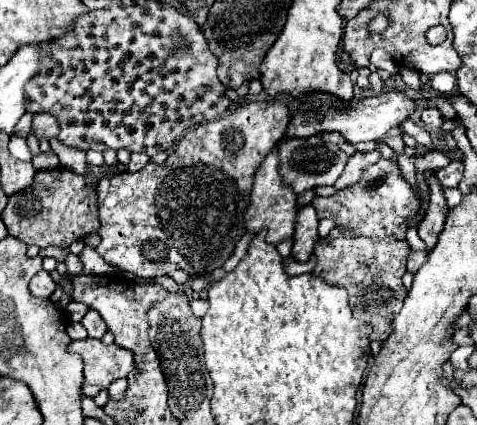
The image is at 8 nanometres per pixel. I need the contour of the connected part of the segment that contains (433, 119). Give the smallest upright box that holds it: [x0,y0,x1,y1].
[421,108,443,128]

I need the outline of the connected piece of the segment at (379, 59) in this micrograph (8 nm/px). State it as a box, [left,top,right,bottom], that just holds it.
[371,50,399,78]

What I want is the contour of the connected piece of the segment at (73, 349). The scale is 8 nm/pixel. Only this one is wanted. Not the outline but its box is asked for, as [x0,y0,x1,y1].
[69,338,135,398]

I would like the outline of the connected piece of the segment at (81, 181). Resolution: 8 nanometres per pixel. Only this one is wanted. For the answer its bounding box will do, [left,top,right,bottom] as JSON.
[1,168,97,248]

